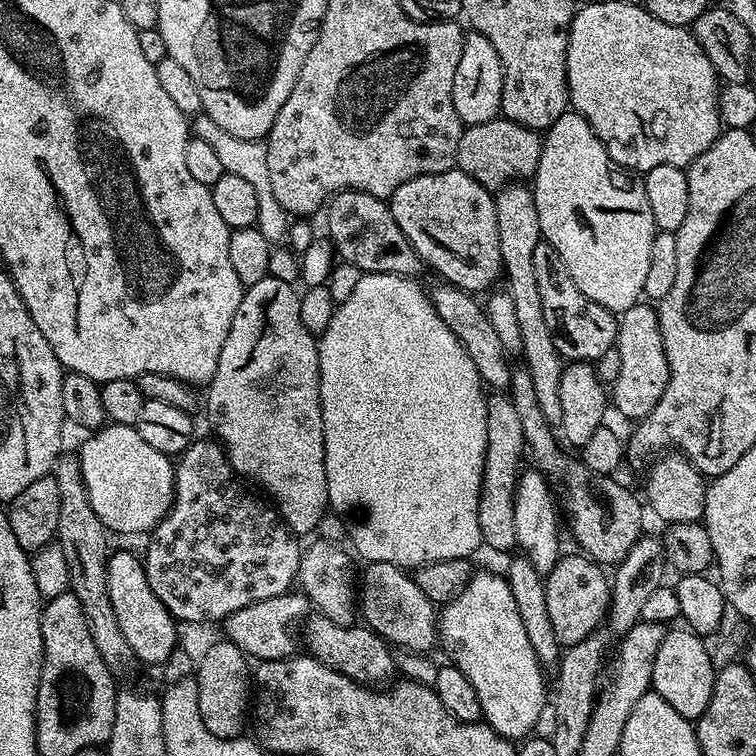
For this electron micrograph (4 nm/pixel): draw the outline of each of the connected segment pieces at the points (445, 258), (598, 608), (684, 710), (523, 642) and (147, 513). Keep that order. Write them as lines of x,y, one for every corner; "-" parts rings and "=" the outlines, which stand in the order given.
459,170
419,176
394,190
390,197
390,207
394,214
394,222
398,222
410,246
414,246
414,250
427,267
429,264
440,275
437,277
441,281
473,294
481,294
480,292
484,291
487,293
496,279
501,279
504,263
502,250
498,246
496,201
493,193
482,187
474,178
=
583,554
575,555
561,555
560,559
556,561
556,565
546,573
544,581
546,610
550,613
550,626
554,630
554,638
558,638
558,642
562,646
582,642
582,638
586,638
592,632
597,631
610,609
610,580
607,575
604,577
605,569
=
691,630
683,631
672,632
665,640
659,641
650,688
675,712
682,714
682,718
695,722
699,720
710,702
717,669
712,665
703,639
=
477,571
464,584
462,591
456,594
455,604
456,608
445,607
445,612
439,617
439,643
442,648
444,644
445,650
452,655
451,663
454,667
470,678
470,686
474,686
478,694
483,723
491,726
499,736
513,742
527,737
533,731
531,728
539,722
544,712
544,703
547,700
549,703
550,692
544,689
545,669
534,654
534,646
530,646
530,638
526,638
526,626
522,626
522,617
518,614
518,606
514,606
514,594
507,579
503,575
495,576
492,572
=
105,423
78,451
82,478
94,514
108,529
116,532
151,533
160,519
172,509
172,493
176,483
174,464
150,446
130,424

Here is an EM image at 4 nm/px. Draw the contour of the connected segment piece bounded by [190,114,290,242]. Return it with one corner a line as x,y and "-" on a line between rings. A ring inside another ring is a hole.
203,114
197,115
191,121
190,132
192,136
202,138
202,142
210,142
210,146
214,146
214,151
218,153
225,172
238,174
238,178
246,178
246,182
250,182
250,187
258,198
258,218
254,226
260,231
261,241
282,239
288,232
290,217
282,210
282,206
278,206
278,198
274,198
274,190
270,190
270,169
266,166
267,143
264,140
234,138
234,134
222,130
218,122
214,122
209,116

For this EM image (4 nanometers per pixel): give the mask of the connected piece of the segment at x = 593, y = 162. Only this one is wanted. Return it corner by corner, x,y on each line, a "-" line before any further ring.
575,110
564,112
558,122
546,129
542,139
542,158
538,158
538,170
530,180
541,237
558,250
574,286
578,286
590,302
598,302
598,306
614,314
630,310
630,306
641,303
644,296
646,274
650,270
650,246
654,246
658,231
654,214
650,214
643,179
610,158
590,122

